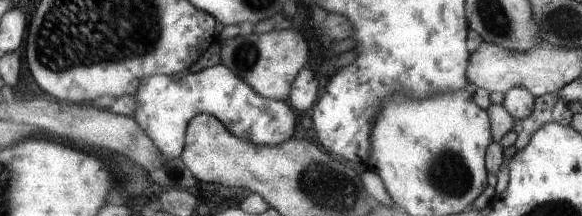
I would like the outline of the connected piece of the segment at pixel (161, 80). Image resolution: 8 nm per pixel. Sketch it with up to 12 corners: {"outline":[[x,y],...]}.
{"outline":[[223,64],[143,78],[131,116],[165,157],[197,114],[250,144],[295,131]]}

